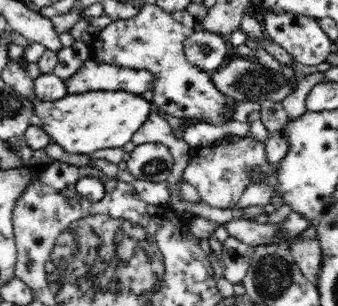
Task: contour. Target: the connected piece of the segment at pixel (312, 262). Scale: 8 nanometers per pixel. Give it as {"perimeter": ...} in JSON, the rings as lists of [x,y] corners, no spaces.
{"perimeter":[[[313,224],[302,232],[302,239],[290,244],[288,249],[293,253],[303,276],[318,288],[322,263],[322,252],[319,246],[316,225]]]}

